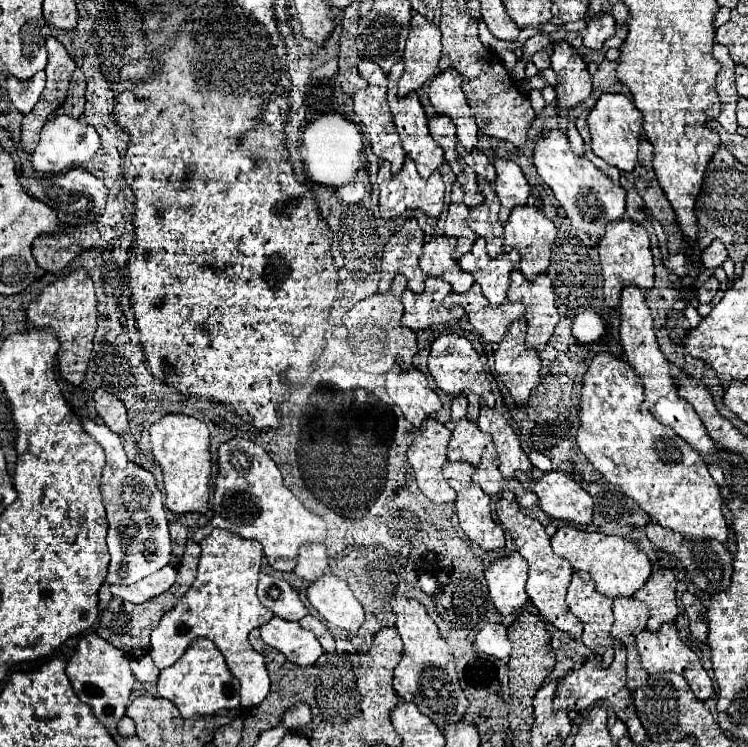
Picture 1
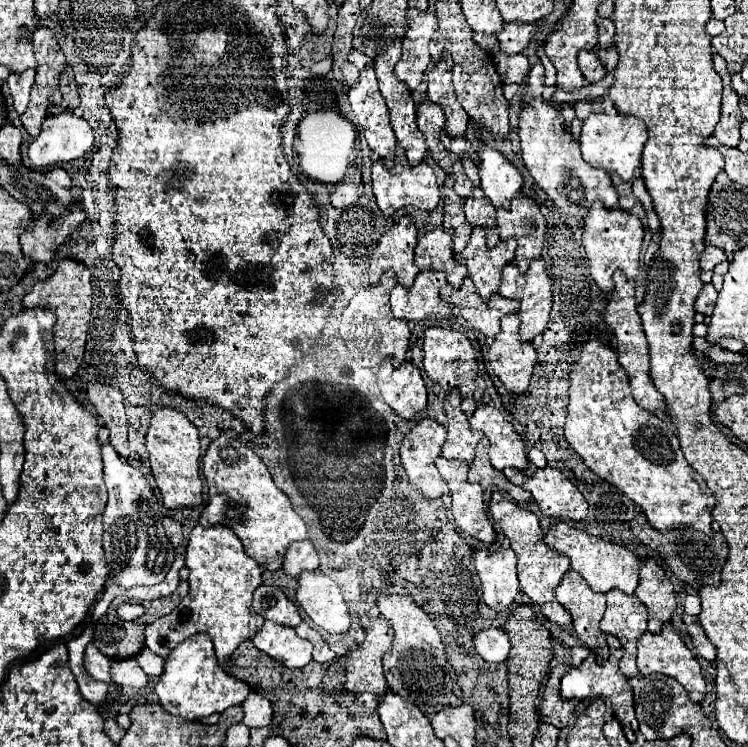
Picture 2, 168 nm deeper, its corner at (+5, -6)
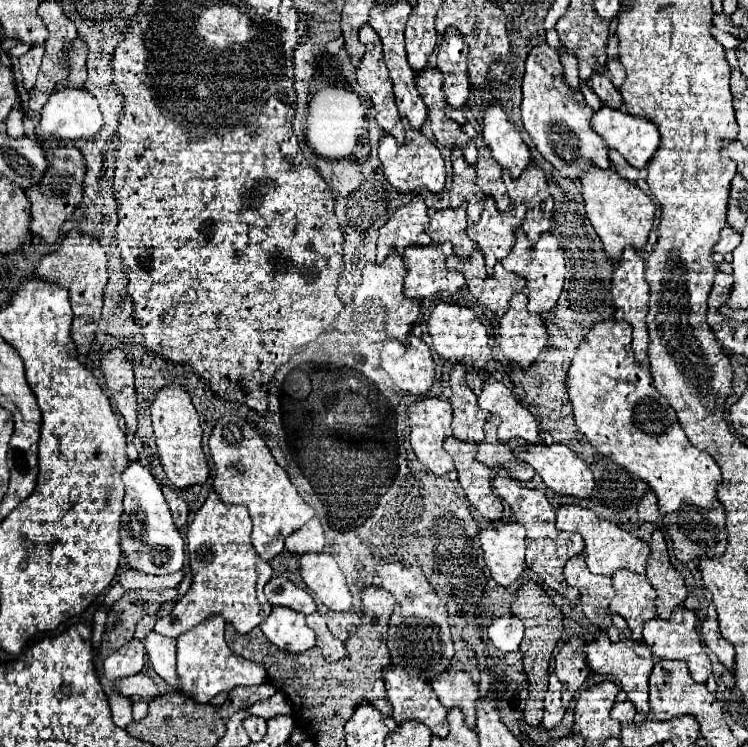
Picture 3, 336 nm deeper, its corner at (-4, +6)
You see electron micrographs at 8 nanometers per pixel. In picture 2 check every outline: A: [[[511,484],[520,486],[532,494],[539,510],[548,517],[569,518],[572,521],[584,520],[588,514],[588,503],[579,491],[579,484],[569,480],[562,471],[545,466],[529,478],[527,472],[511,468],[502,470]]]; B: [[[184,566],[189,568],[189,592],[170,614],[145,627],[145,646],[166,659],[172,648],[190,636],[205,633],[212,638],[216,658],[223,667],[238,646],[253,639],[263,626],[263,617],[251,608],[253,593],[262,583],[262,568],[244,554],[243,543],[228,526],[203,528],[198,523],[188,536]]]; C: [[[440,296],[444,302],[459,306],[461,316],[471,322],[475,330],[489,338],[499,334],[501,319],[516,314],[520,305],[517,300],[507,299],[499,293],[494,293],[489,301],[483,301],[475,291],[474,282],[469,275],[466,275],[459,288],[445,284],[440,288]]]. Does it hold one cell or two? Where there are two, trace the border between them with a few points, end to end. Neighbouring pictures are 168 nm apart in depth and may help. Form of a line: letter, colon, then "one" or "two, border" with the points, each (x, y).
A: one
B: one
C: one

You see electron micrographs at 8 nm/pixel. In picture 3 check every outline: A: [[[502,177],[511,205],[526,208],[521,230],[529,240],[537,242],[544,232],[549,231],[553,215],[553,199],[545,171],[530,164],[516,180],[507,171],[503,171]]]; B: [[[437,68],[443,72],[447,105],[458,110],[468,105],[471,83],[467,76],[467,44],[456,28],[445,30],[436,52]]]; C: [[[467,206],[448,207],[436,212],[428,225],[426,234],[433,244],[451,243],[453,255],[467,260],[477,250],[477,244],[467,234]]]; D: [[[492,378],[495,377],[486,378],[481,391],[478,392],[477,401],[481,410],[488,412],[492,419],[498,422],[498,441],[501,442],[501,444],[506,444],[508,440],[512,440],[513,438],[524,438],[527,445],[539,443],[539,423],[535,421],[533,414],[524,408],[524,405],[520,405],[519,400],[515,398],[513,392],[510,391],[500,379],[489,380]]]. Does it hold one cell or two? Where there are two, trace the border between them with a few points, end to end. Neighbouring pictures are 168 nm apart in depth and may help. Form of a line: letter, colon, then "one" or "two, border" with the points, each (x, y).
A: one
B: one
C: one
D: one

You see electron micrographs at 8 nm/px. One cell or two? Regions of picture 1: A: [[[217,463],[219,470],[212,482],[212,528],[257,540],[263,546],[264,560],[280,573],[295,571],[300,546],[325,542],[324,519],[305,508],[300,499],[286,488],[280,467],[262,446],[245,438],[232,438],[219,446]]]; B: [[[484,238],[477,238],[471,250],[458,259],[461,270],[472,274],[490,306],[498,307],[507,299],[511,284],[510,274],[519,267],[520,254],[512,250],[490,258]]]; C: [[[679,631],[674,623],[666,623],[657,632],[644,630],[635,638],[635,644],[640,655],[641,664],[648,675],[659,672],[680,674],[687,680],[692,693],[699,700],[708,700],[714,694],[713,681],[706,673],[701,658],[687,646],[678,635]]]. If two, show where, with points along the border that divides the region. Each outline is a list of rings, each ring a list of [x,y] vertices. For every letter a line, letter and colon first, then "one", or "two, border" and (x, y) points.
A: one
B: one
C: one

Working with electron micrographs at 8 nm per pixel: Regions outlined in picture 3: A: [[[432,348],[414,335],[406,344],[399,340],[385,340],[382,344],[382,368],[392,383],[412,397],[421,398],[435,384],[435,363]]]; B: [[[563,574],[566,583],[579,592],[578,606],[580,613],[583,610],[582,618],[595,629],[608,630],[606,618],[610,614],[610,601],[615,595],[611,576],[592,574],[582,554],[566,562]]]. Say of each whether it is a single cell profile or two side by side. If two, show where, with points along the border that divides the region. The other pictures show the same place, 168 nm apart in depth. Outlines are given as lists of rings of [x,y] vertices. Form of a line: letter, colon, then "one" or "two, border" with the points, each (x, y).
A: one
B: one

